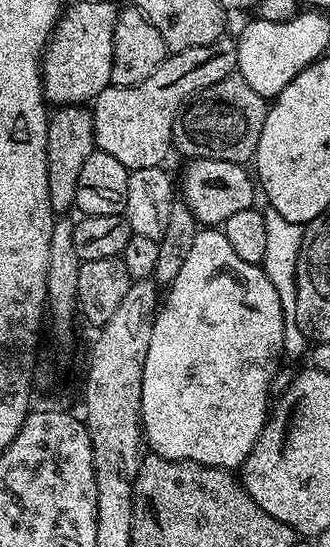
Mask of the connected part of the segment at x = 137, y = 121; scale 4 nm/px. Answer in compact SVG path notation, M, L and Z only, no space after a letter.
M224 34L216 42L208 46L196 46L183 52L170 52L160 66L144 82L127 88L105 88L92 102L94 114L94 147L104 154L112 154L116 162L120 162L131 170L140 167L163 167L166 155L172 152L174 143L174 120L184 105L197 92L220 82L224 78L235 75L238 67L238 41L233 35Z

